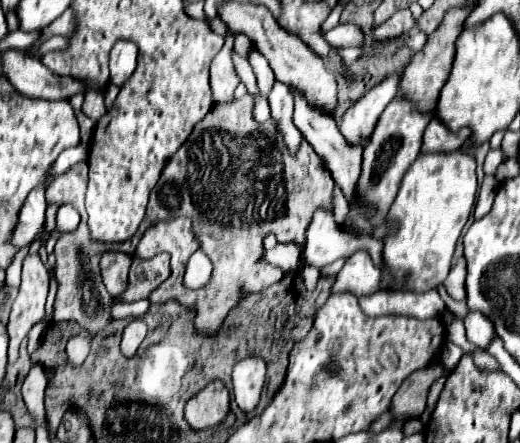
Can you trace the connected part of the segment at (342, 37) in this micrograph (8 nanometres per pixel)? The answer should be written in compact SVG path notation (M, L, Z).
M339 24L333 30L325 34L325 38L335 44L337 48L349 48L349 46L361 46L365 42L365 34L355 24Z

